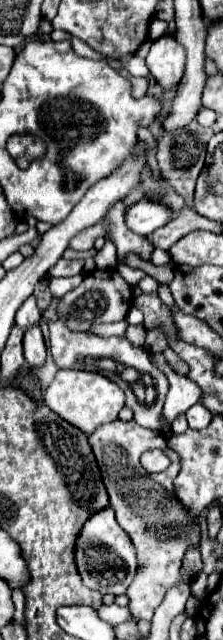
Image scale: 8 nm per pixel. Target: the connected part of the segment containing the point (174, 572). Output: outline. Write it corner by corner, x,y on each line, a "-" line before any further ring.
113,420
99,426
89,436
89,444
101,468
101,476
109,492
109,504
115,510
117,522
125,532
129,532
129,538
137,550
139,570
125,594
129,598
129,610
135,620
151,620
153,610
163,600
167,588
177,584
179,576
183,576
181,562
185,550
199,542
199,524
191,520
185,510
181,510
173,494
173,478
181,468
179,454
167,448
165,452
171,458
171,466
161,474
145,472
145,468
139,464
139,456
151,448
165,448
165,436
161,436
161,432
143,428
133,420

